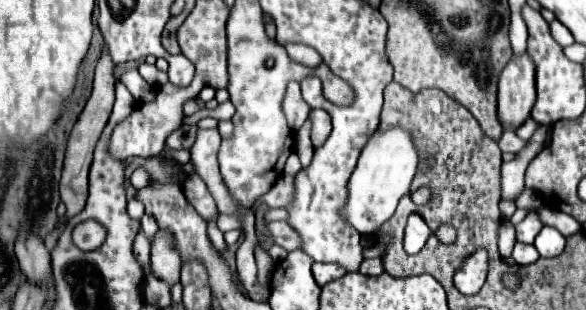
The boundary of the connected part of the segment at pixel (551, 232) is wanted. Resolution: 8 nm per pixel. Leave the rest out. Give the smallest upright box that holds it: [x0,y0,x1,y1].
[534,225,566,257]

